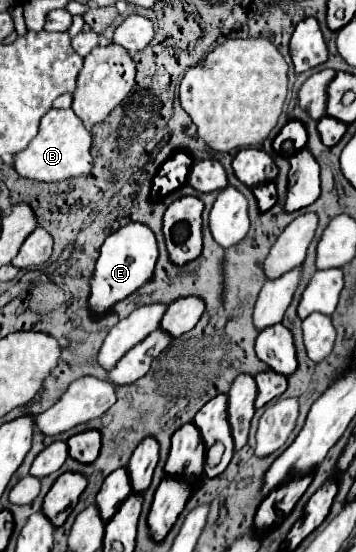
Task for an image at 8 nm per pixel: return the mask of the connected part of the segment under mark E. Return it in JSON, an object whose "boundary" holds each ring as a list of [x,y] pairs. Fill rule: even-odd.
{"boundary":[[[129,223],[119,231],[111,233],[97,259],[95,271],[91,275],[91,291],[87,297],[87,309],[91,315],[105,315],[115,303],[123,301],[127,295],[135,293],[153,277],[153,267],[157,263],[157,241],[153,231],[143,223]]]}

